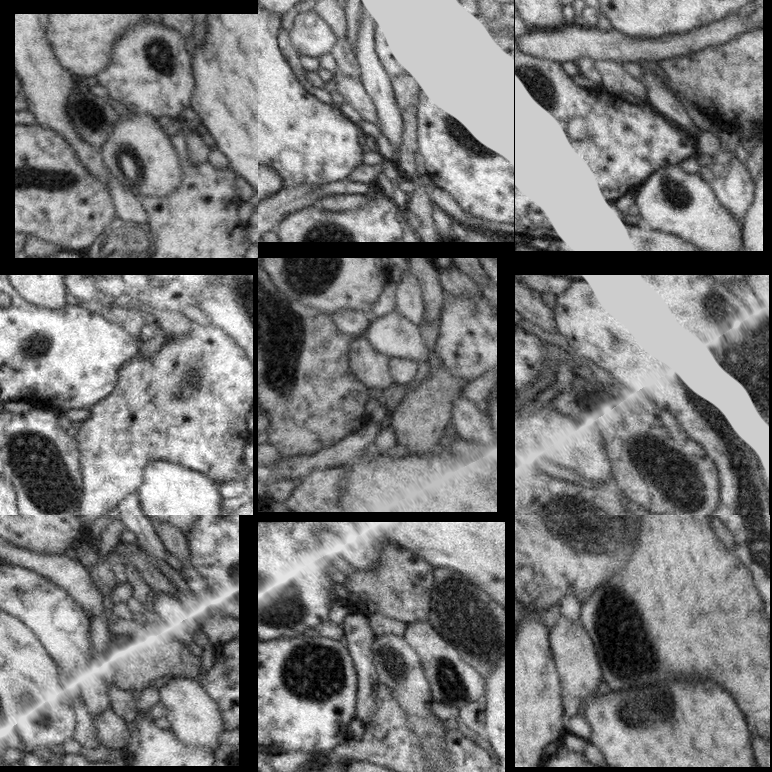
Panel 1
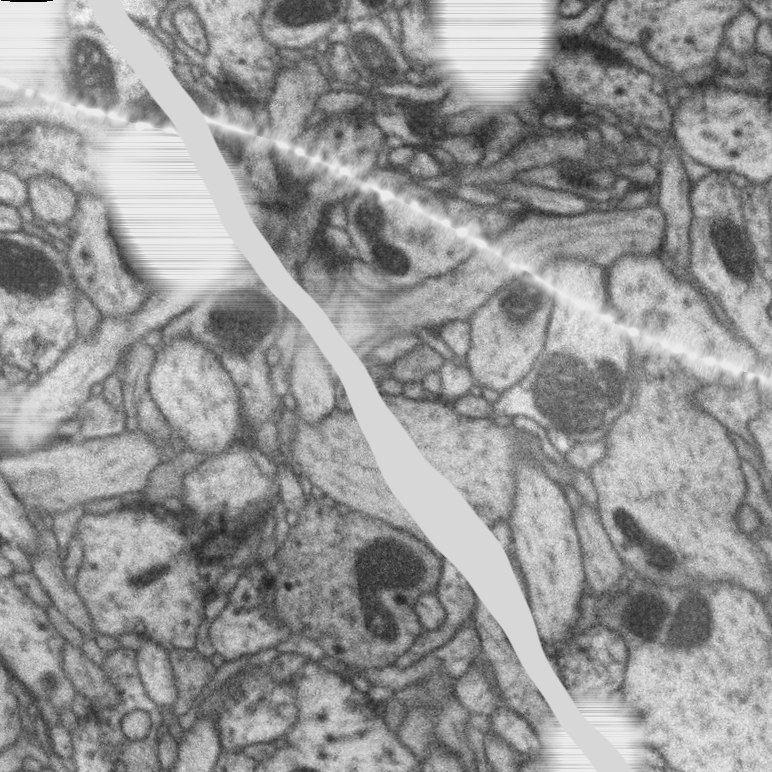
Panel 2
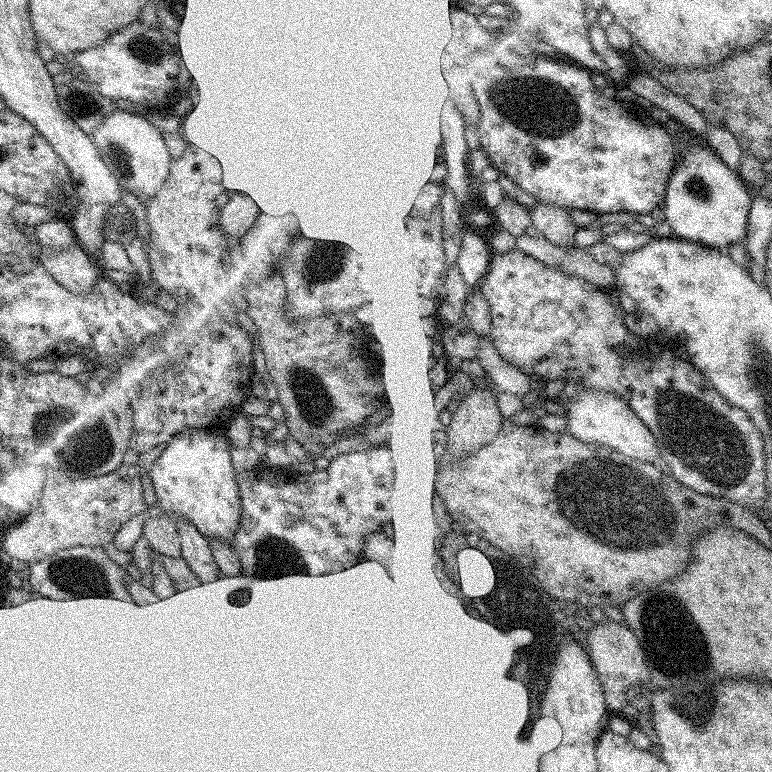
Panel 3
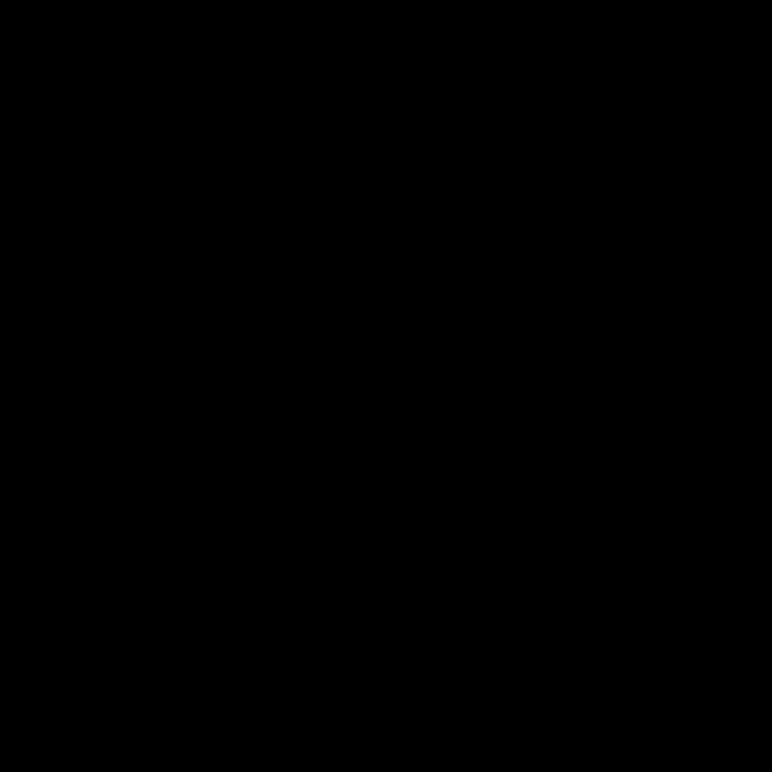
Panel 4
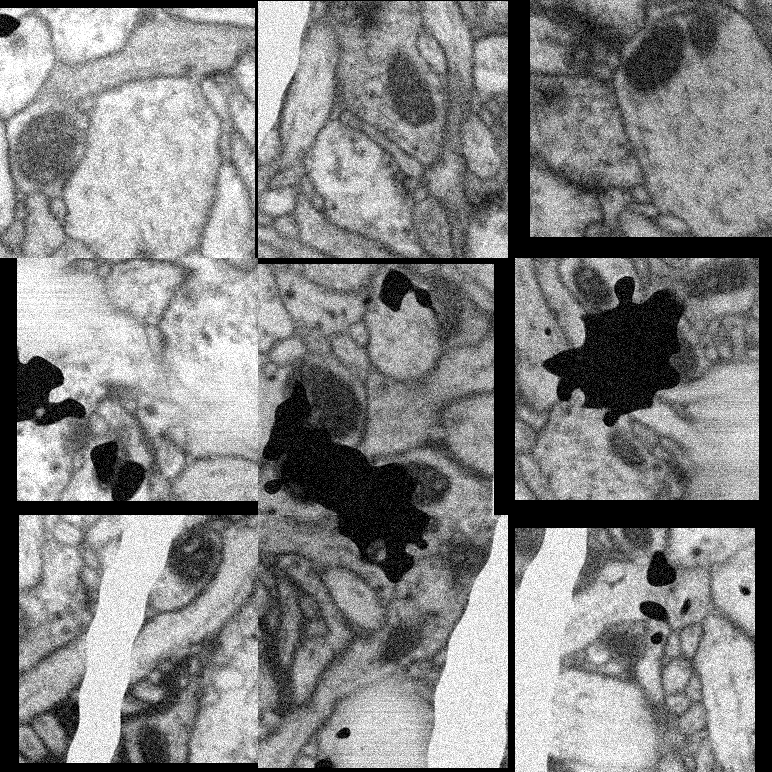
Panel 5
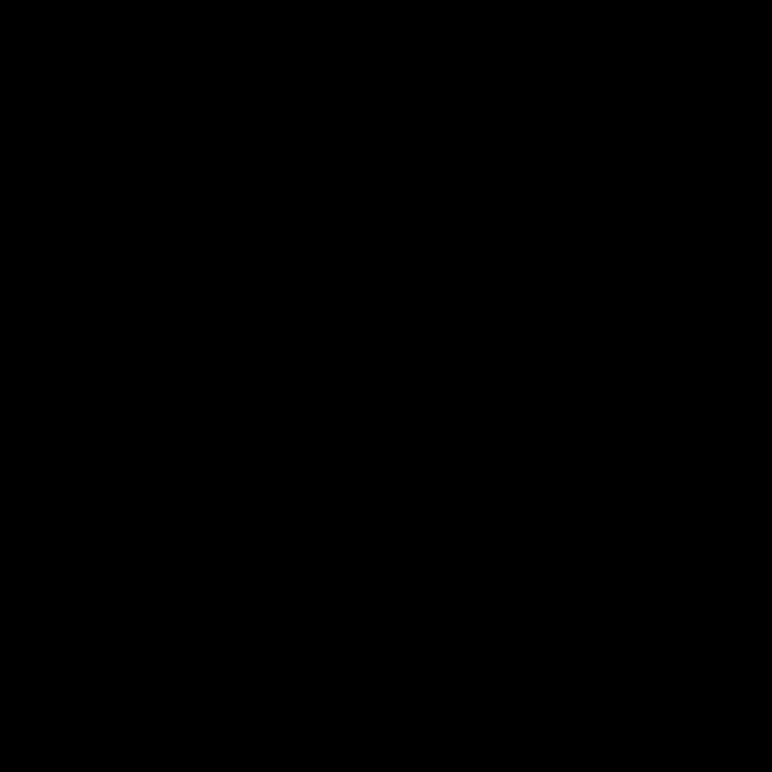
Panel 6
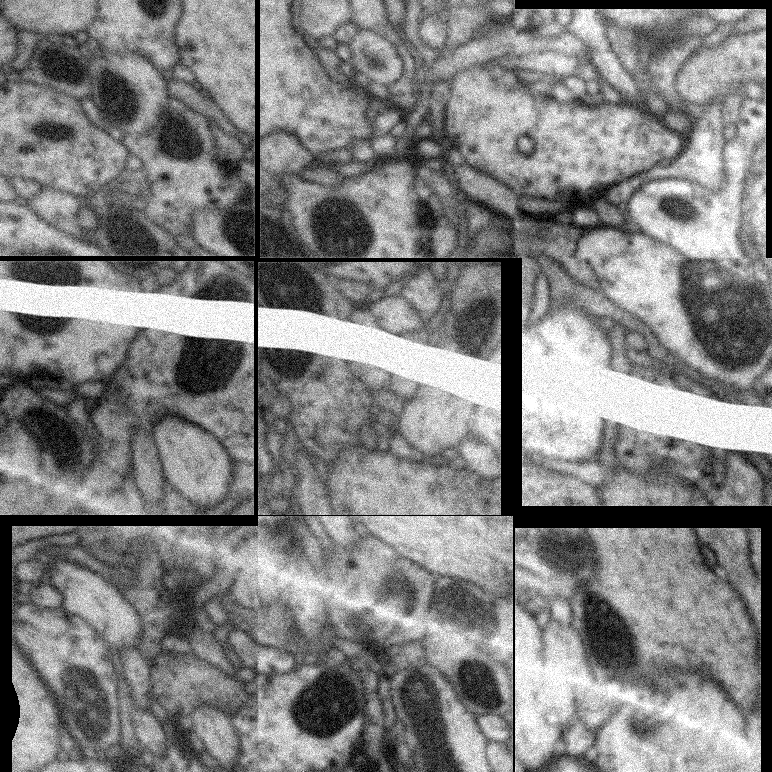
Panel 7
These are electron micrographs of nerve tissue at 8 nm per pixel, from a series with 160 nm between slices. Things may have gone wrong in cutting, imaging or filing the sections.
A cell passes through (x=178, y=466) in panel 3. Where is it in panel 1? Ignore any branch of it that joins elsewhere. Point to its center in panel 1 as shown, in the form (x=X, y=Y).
(x=183, y=507)

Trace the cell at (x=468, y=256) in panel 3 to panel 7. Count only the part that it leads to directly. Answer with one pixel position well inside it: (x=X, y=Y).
(x=421, y=292)

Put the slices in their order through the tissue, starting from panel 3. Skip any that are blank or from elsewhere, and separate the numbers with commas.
3, 1, 7, 2, 5

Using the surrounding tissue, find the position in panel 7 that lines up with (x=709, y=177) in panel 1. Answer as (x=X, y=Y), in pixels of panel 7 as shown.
(x=695, y=178)

